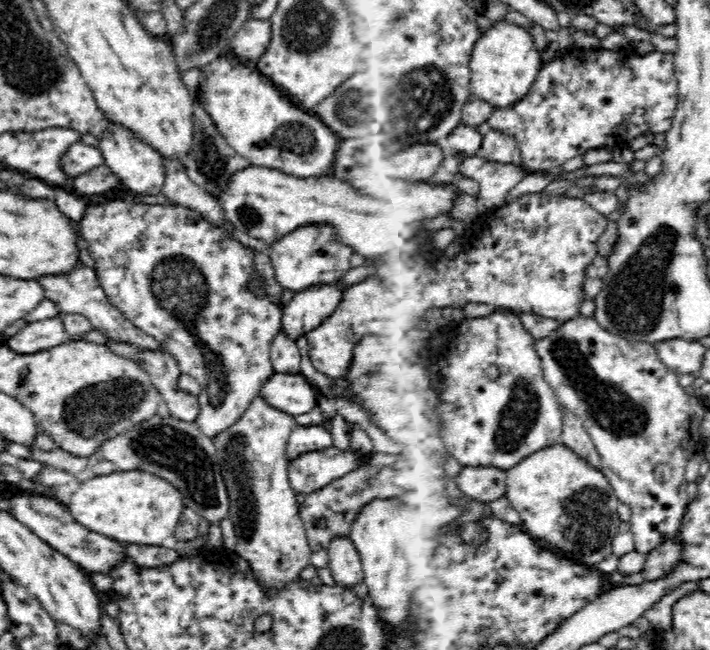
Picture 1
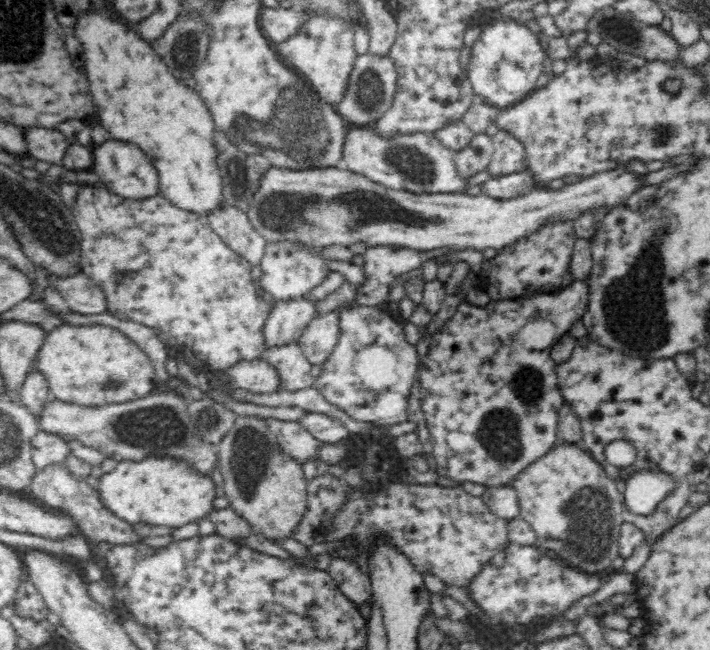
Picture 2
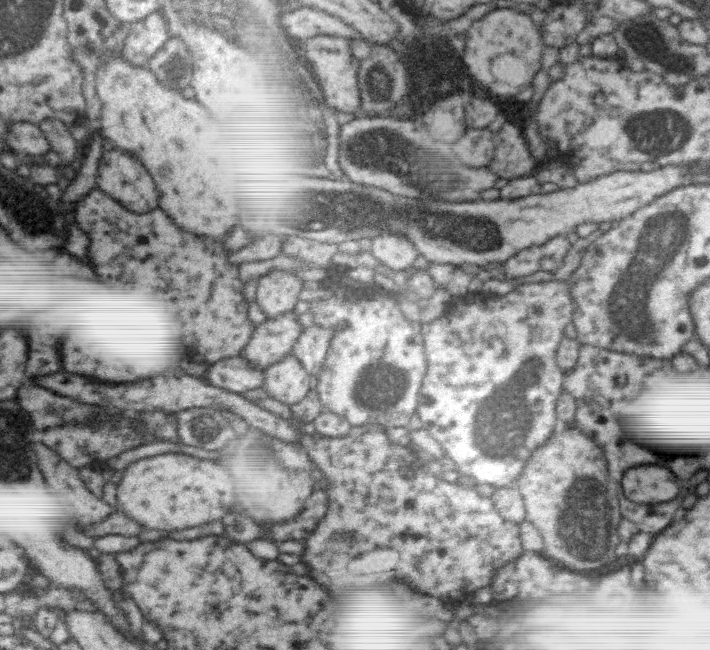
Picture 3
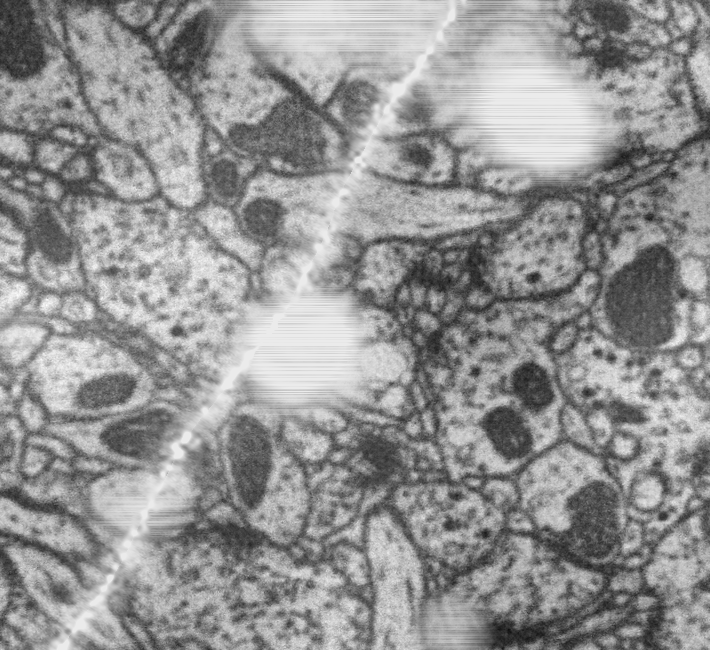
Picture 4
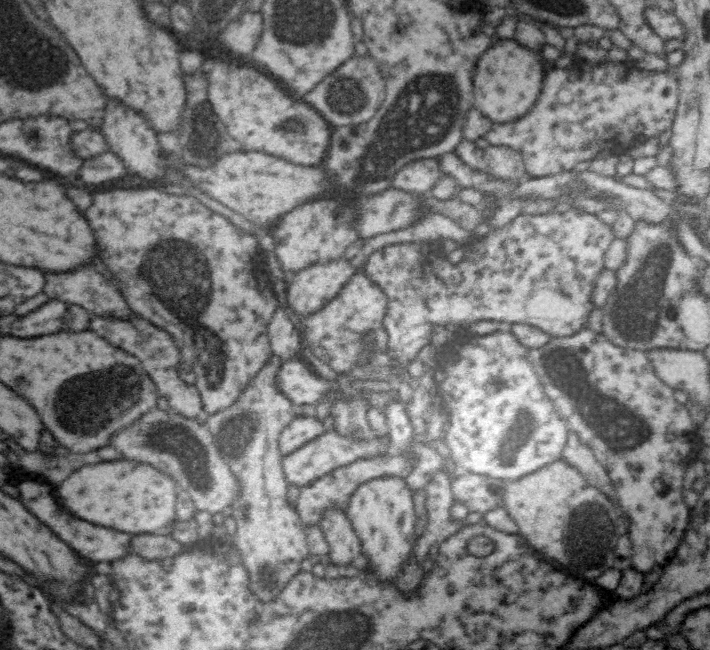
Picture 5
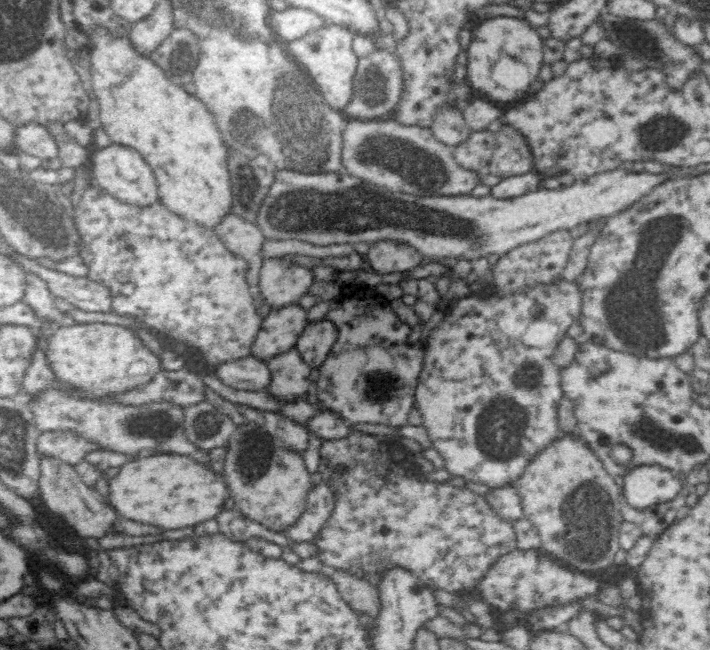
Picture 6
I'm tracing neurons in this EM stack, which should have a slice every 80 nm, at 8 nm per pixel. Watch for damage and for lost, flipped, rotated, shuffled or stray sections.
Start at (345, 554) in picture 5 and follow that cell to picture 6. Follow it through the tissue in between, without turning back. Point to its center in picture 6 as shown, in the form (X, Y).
(365, 599)

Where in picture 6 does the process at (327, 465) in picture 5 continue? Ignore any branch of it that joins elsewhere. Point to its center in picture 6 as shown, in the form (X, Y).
(295, 436)

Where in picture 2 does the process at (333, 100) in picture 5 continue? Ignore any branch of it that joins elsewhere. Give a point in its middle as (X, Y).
(373, 86)

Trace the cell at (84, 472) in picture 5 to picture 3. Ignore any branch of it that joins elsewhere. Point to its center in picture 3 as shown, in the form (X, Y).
(172, 492)

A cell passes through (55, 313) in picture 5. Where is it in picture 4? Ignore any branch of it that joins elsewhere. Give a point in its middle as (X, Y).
(17, 344)

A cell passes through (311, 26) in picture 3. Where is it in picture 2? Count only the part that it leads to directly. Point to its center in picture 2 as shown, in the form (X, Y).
(280, 25)

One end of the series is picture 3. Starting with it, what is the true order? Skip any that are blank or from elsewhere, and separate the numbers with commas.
3, 6, 2, 4, 1, 5

